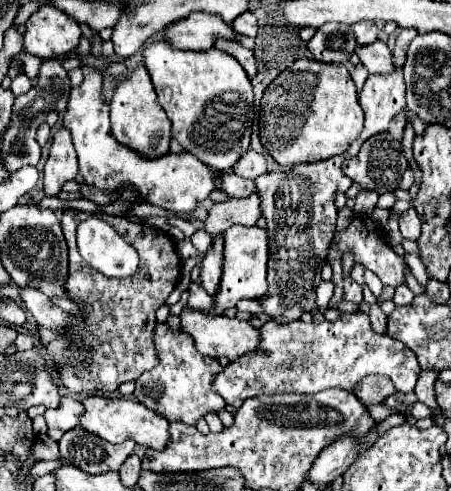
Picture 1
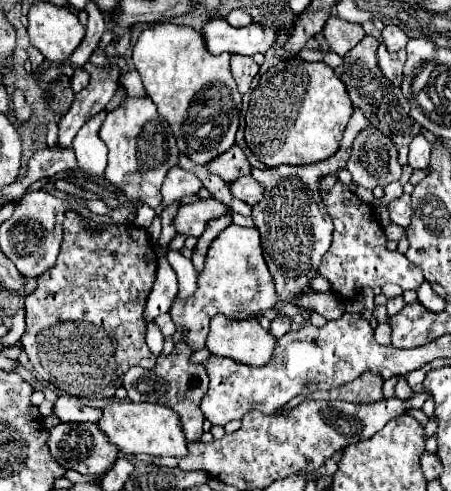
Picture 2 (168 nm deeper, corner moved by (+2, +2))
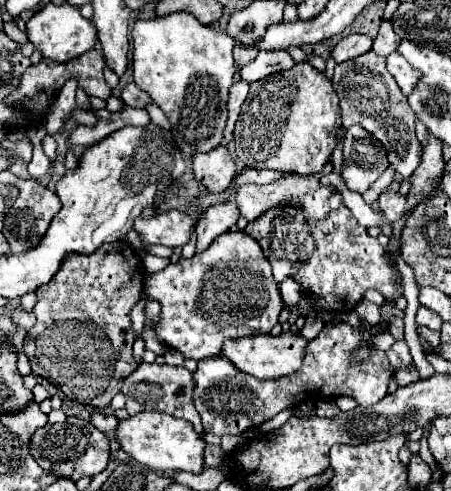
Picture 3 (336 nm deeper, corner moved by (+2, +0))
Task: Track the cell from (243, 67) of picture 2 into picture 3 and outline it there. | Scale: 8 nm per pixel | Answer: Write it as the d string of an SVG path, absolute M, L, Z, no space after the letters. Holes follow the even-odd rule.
M237 80L231 84L231 90L229 90L229 120L227 120L227 128L225 128L225 138L223 138L223 144L227 146L231 136L233 136L233 126L239 118L239 110L241 110L241 104L245 102L247 94L249 94L249 88L251 88L251 82L245 82L245 80Z

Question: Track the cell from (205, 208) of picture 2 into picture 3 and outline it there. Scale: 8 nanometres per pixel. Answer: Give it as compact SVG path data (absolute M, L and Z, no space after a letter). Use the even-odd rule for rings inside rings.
M167 210L151 218L135 218L133 228L143 236L145 244L163 244L169 248L189 242L195 230L195 218L183 210Z

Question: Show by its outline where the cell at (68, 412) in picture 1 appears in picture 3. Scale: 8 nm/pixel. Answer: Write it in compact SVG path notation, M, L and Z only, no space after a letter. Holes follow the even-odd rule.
M95 412L93 416L91 416L91 422L101 430L101 432L105 432L105 434L109 434L109 432L113 432L115 430L115 426L117 426L117 418L113 416L113 414L105 414L105 412Z

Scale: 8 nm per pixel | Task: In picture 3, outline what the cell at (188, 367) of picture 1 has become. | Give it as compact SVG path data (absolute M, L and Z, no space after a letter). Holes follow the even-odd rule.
M141 362L139 368L129 374L129 378L125 378L121 392L127 398L127 412L129 416L143 412L143 410L159 410L159 412L167 412L175 418L183 418L189 420L195 430L199 434L203 434L203 426L201 426L201 418L193 406L193 390L195 390L195 382L193 382L193 372L189 372L185 366L169 366L169 364L147 364Z

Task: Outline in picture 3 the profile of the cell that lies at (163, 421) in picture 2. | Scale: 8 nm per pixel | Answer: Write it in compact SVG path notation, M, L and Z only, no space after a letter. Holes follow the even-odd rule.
M141 412L125 420L119 420L119 426L115 428L115 442L123 452L131 454L137 462L141 462L153 472L183 470L197 474L203 468L203 436L197 434L189 422L177 420L169 414Z

